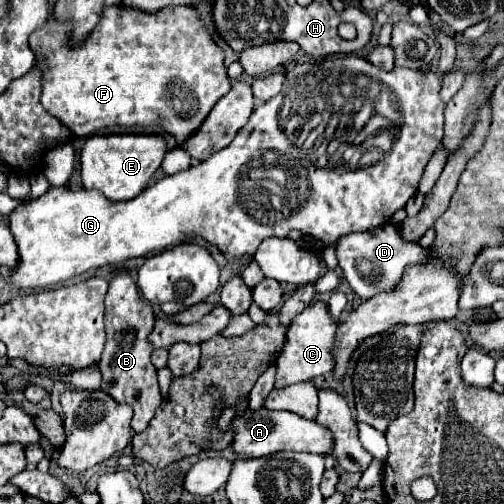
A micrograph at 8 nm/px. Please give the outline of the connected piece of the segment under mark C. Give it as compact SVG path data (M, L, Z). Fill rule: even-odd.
M314 301L310 303L304 311L294 315L288 335L286 335L286 345L282 355L276 359L276 383L274 387L286 387L290 383L300 383L300 381L312 381L318 375L326 375L334 369L334 341L338 333L338 321L330 317L330 309L326 309L324 301Z

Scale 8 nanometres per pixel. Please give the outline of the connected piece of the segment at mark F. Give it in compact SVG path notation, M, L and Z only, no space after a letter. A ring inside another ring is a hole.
M112 5L104 9L102 21L78 49L66 45L66 35L68 29L50 17L44 29L30 35L30 47L34 53L44 53L48 57L48 67L42 77L42 107L78 137L126 127L158 127L172 135L180 147L186 139L194 137L194 129L200 129L212 105L232 89L224 65L224 49L212 39L198 11L192 7L170 7L156 15L148 15Z

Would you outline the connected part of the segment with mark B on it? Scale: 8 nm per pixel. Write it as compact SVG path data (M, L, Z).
M118 273L110 281L110 289L106 295L106 347L100 357L98 369L102 371L102 391L112 395L118 403L126 403L134 409L132 429L136 433L142 433L150 425L156 409L162 403L156 367L150 363L152 347L146 339L152 327L152 305L140 295L134 279L128 273Z

